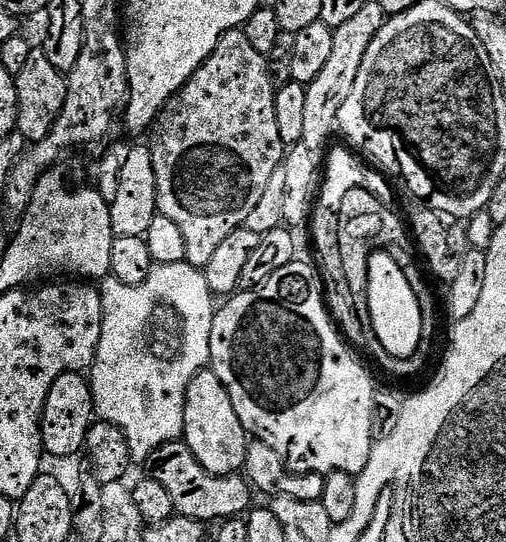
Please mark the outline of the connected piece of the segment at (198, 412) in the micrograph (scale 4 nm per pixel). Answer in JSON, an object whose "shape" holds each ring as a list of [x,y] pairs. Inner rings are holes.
{"shape":[[[202,369],[189,382],[184,409],[183,440],[191,448],[201,467],[217,477],[241,472],[245,466],[250,436],[238,419],[222,381],[211,369]]]}

